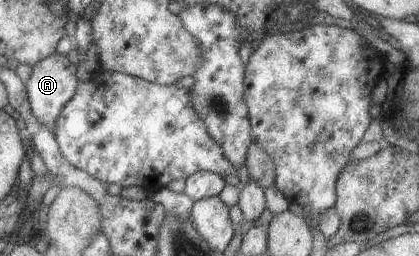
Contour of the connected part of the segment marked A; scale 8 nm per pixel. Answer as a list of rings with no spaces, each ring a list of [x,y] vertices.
[[[57,52],[47,55],[37,64],[31,66],[31,72],[24,75],[24,84],[26,88],[26,97],[29,101],[29,108],[32,115],[51,132],[54,131],[54,125],[60,110],[64,104],[74,95],[78,81],[76,81],[75,65],[70,63],[65,55]]]

